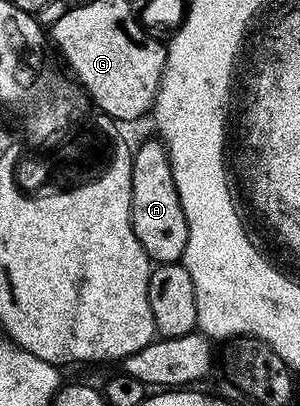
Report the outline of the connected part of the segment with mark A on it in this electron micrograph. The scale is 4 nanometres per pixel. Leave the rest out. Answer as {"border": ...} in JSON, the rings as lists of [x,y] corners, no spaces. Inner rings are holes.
{"border":[[[158,138],[146,140],[139,149],[133,151],[133,154],[130,203],[132,230],[140,246],[144,246],[147,256],[155,265],[177,264],[186,255],[188,222],[180,206],[180,194],[176,194],[170,155],[166,153],[165,144]]]}

